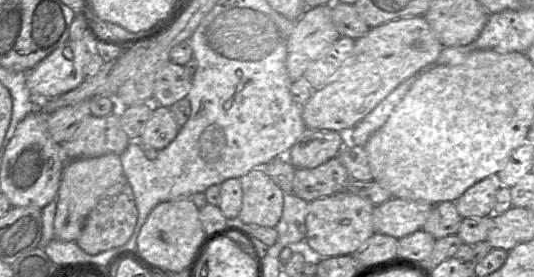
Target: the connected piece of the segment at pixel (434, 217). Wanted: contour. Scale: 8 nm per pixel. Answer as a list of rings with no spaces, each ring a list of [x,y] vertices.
[[[452,201],[434,205],[422,230],[432,234],[436,240],[457,234],[463,217]]]

